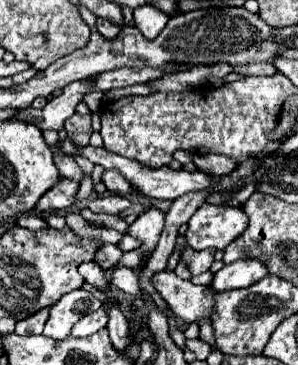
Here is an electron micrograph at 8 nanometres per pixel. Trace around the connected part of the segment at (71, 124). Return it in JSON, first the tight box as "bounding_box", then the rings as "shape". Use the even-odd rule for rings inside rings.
{"bounding_box":[65,113,93,147],"shape":[[[79,113],[71,115],[71,117],[67,119],[67,123],[65,123],[65,131],[67,131],[67,135],[69,135],[77,145],[85,147],[85,145],[89,143],[91,133],[93,133],[93,129],[91,129],[91,115],[79,115]]]}

